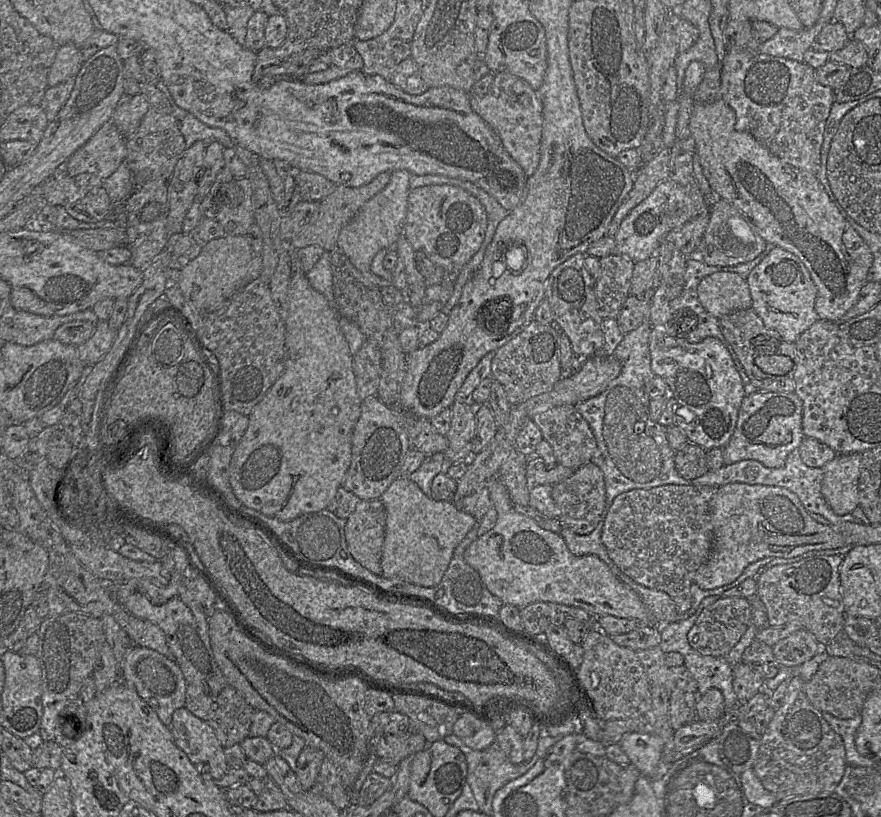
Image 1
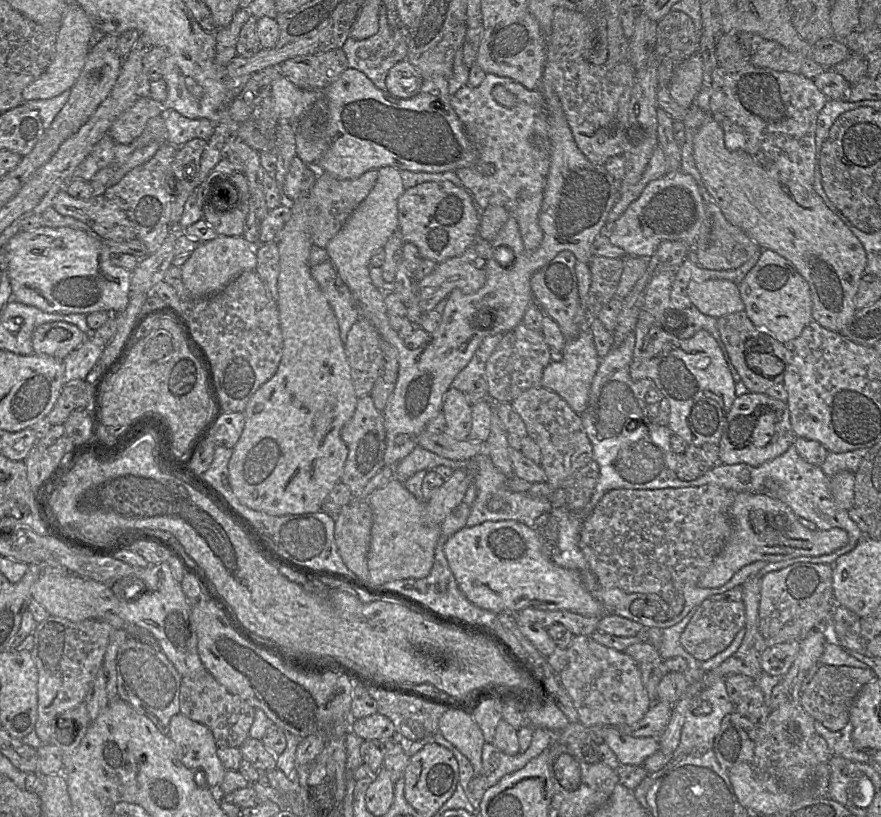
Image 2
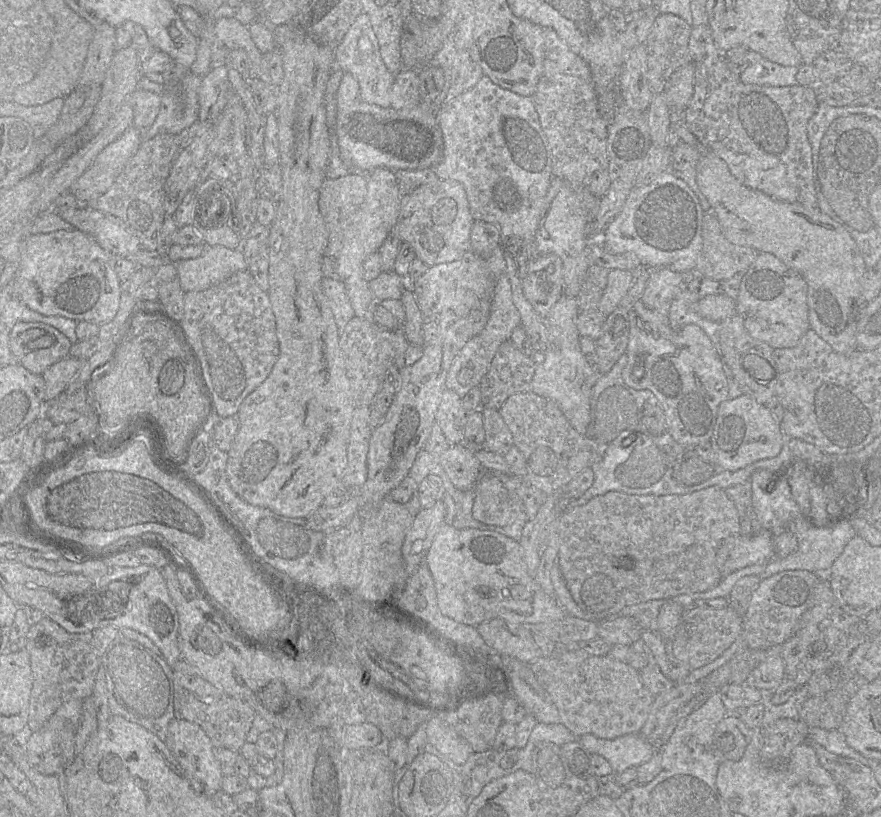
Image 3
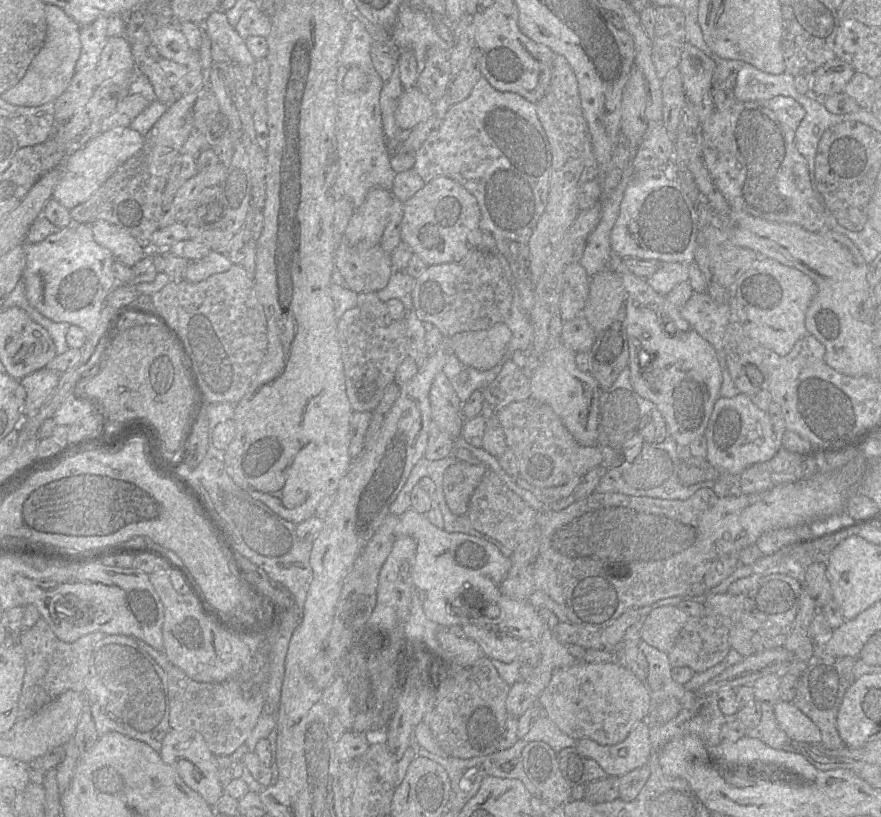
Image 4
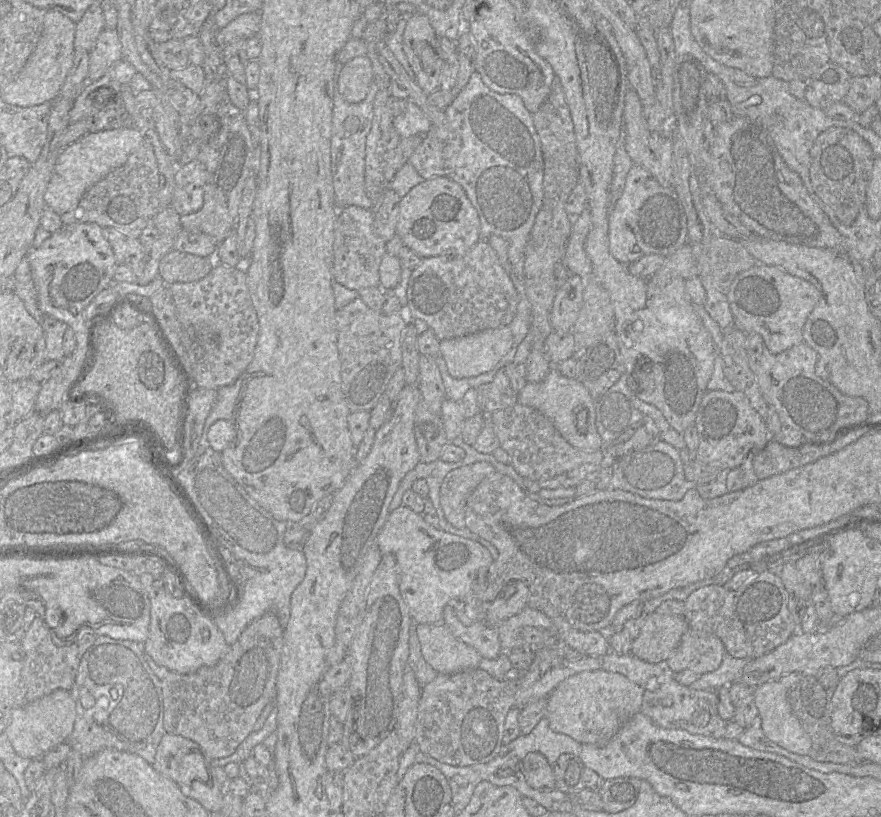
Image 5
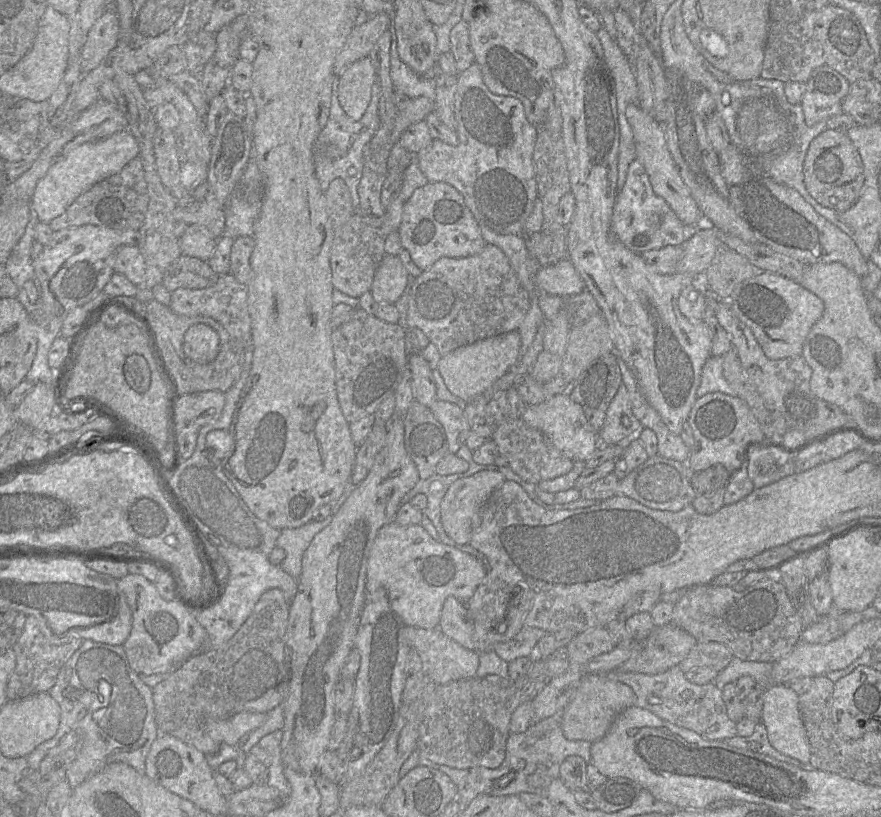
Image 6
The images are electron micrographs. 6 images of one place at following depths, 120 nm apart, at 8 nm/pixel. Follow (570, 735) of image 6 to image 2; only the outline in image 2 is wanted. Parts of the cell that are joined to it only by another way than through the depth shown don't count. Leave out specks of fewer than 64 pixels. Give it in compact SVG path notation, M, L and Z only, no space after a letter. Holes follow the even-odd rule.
M574 636L569 647L568 664L560 680L585 726L631 725L638 722L653 704L644 687L639 665L627 655L605 647L591 636Z

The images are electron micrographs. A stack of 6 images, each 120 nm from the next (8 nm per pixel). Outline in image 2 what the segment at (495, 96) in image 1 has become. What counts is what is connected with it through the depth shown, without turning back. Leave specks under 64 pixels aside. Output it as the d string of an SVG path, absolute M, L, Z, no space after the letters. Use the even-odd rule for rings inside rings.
M488 73L478 87L467 84L453 93L451 105L467 137L478 151L480 160L495 168L492 174L482 174L474 168L456 170L462 187L469 191L480 209L493 205L505 208L509 216L517 220L525 248L536 249L543 238L538 216L551 158L548 109L543 93L529 90L510 78ZM497 85L504 86L516 96L515 107L505 107L495 100L492 90Z

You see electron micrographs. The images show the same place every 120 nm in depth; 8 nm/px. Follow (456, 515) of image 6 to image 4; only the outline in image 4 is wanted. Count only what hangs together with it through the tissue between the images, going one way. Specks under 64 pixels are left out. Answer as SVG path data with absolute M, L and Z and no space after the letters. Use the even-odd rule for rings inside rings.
M460 460L446 469L443 490L447 506L453 514L467 513L470 496L488 470L486 465L473 465Z

